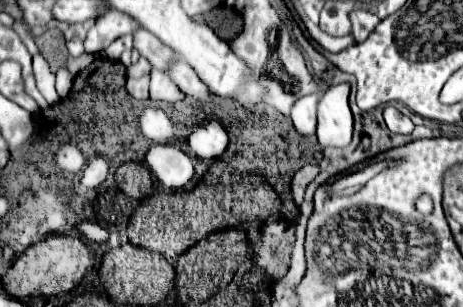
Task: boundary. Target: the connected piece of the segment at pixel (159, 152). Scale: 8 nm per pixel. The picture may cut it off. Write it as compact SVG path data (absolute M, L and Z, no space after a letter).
M157 144L153 146L147 156L145 162L149 166L149 170L155 174L155 178L171 190L183 190L189 188L195 170L193 170L193 162L187 154L183 154L179 148L169 146L169 144Z

